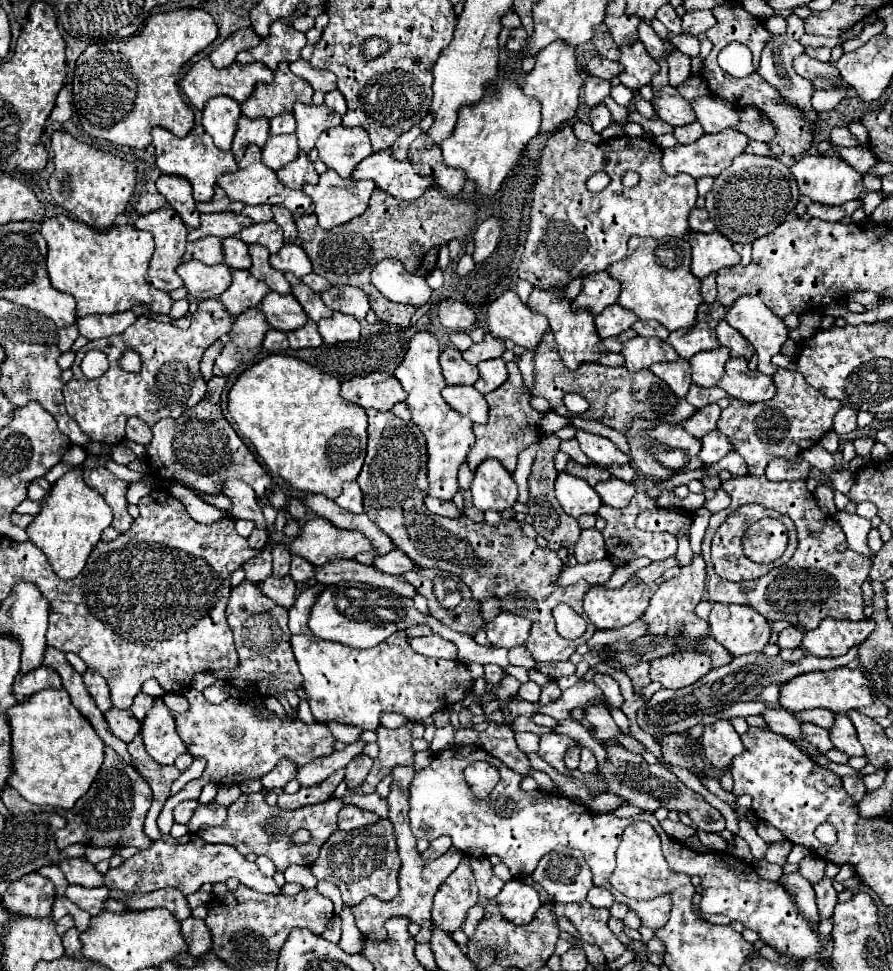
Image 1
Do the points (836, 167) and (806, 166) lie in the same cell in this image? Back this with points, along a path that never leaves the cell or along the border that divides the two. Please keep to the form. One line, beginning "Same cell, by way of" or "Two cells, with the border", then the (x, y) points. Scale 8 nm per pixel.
Same cell, by way of (819, 173)

